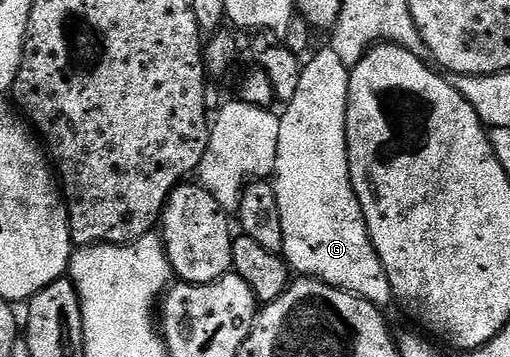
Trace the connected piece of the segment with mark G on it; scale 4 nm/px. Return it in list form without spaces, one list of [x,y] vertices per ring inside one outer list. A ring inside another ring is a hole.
[[[330,48],[316,49],[303,66],[297,92],[293,100],[286,103],[284,110],[287,111],[282,111],[279,119],[281,136],[277,140],[277,164],[273,175],[277,209],[281,212],[281,233],[285,236],[282,257],[296,275],[313,278],[349,292],[356,298],[369,300],[374,306],[387,308],[393,302],[389,276],[373,248],[349,172],[347,101],[350,79],[350,69],[341,64],[337,52]]]

